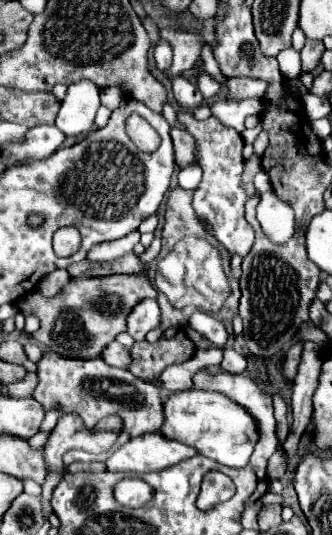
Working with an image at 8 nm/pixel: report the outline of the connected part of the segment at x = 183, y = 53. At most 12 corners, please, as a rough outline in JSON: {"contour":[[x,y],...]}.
{"contour":[[162,29],[174,51],[164,77],[172,81],[190,71],[200,55],[202,37],[194,31]]}

